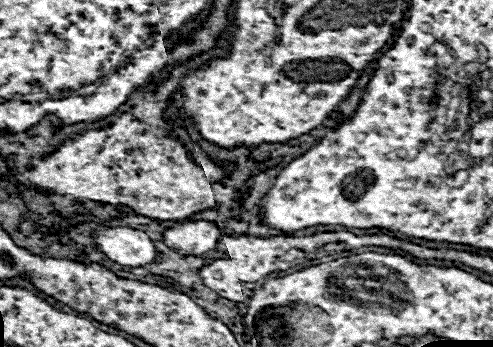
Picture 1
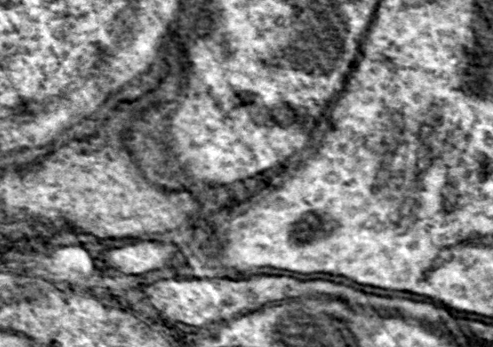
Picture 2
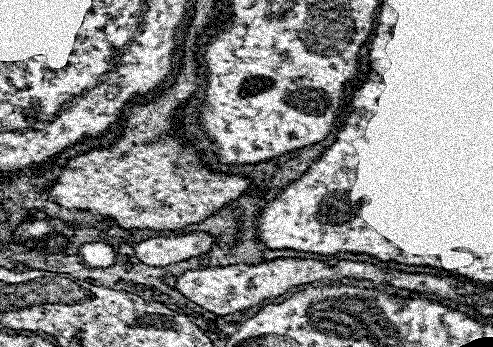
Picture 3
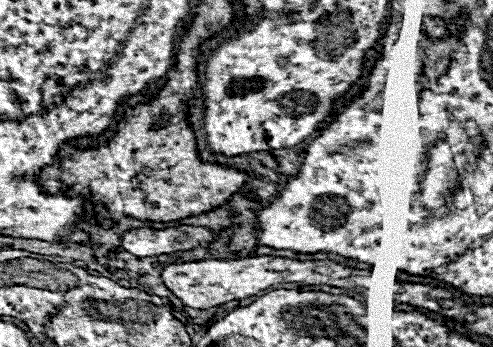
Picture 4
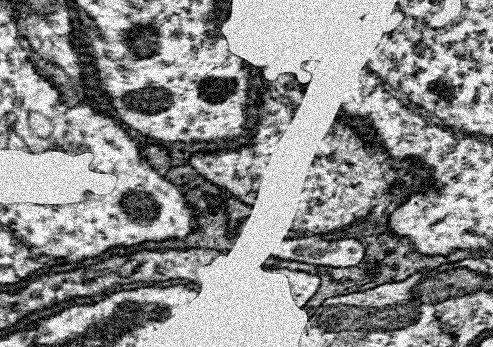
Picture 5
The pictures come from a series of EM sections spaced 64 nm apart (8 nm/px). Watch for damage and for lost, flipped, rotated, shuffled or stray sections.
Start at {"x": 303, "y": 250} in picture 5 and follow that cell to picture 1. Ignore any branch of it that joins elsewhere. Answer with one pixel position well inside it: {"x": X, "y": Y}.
{"x": 186, "y": 238}

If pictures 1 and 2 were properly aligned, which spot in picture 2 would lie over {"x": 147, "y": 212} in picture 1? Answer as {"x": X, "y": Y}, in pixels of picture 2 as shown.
{"x": 87, "y": 230}

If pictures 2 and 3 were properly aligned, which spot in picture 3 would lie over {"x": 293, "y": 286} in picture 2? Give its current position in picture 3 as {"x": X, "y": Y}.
{"x": 317, "y": 268}

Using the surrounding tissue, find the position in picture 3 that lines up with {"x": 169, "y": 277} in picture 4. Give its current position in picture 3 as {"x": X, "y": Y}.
{"x": 191, "y": 285}

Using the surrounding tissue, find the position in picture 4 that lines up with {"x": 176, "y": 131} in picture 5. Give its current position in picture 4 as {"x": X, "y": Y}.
{"x": 274, "y": 138}

